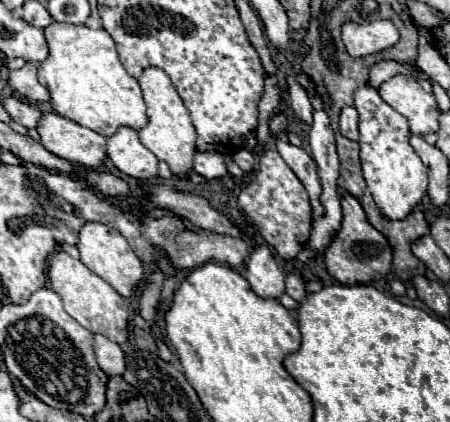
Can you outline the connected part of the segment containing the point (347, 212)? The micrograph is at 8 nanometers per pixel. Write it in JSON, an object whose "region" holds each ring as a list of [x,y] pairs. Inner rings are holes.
{"region":[[[342,193],[340,203],[342,203],[342,223],[324,251],[324,263],[328,273],[344,285],[374,283],[386,277],[392,269],[392,249],[386,237],[368,223],[364,209],[356,197],[352,197],[350,193]]]}

